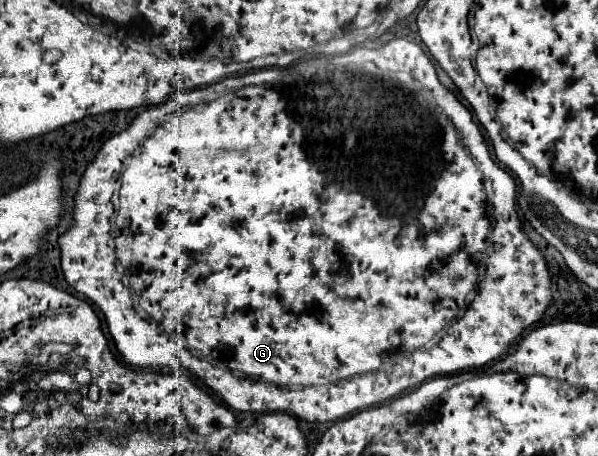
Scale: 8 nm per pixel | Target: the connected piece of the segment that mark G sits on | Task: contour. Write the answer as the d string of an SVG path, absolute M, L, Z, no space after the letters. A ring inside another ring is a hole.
M393 39L393 41L389 41L389 42L388 42L388 43L387 43L387 44L385 44L385 45L384 45L384 46L382 46L382 47L379 47L379 48L376 48L376 49L367 49L367 48L364 48L364 47L362 47L362 45L363 45L363 44L362 44L362 43L361 43L361 44L359 44L359 45L356 45L356 46L355 46L355 47L353 47L353 49L350 49L350 50L349 50L349 52L347 52L347 53L343 53L343 55L334 55L334 56L331 56L331 57L318 57L318 56L313 56L313 57L317 57L317 59L306 59L306 58L303 58L303 59L305 59L305 61L299 61L299 63L297 63L297 65L293 65L293 67L289 67L289 69L261 69L261 70L257 70L257 71L256 71L256 72L249 72L249 73L247 73L247 74L245 74L245 75L242 75L242 76L236 76L236 77L230 77L230 78L226 78L226 79L224 79L224 80L222 80L222 81L220 81L220 82L218 82L218 83L215 83L215 84L212 84L212 85L208 85L208 86L206 86L206 88L205 88L205 87L197 87L197 88L200 88L200 89L195 89L195 90L193 90L193 91L186 91L186 90L184 90L184 91L175 91L175 92L174 92L174 93L173 93L173 95L171 95L171 96L170 96L170 97L169 97L169 101L167 101L167 103L165 103L165 105L161 105L161 107L151 107L151 109L147 109L147 111L151 111L151 115L149 115L149 113L147 113L147 111L143 111L143 113L141 113L141 117L139 117L139 115L137 115L137 119L135 119L135 121L133 121L133 123L131 123L131 125L129 125L129 129L127 129L127 131L123 131L123 133L119 133L119 135L115 135L115 137L111 137L111 139L109 139L109 141L105 141L105 143L103 143L103 147L101 147L101 149L99 149L99 153L97 153L97 157L95 157L95 161L93 161L93 163L91 163L91 165L89 165L89 167L87 167L87 171L85 171L85 173L83 173L83 179L81 179L81 185L79 185L79 191L77 191L77 195L75 195L75 223L73 223L73 227L71 227L71 229L69 229L69 231L67 231L67 233L63 233L63 235L61 235L61 237L59 237L59 245L61 245L61 269L63 269L63 275L65 275L65 279L67 279L67 283L69 283L69 285L71 285L71 287L73 287L73 289L75 289L75 291L77 291L77 293L79 293L79 295L83 295L83 297L87 297L87 299L89 299L89 301L91 301L91 303L95 303L95 305L97 305L97 307L99 307L99 309L101 309L101 311L103 311L103 315L105 315L105 321L107 321L107 327L109 327L109 333L111 333L111 337L113 337L113 339L115 339L115 347L117 347L117 345L119 345L119 353L121 353L121 355L123 355L123 359L125 359L125 363L127 363L127 365L131 365L131 367L137 367L137 369L151 369L151 371L159 371L159 369L165 369L165 368L167 368L167 369L169 369L169 370L170 370L170 371L171 371L171 372L174 372L174 373L177 373L177 374L186 374L186 373L189 373L189 375L193 375L193 377L197 377L197 379L201 379L201 381L203 381L203 383L205 383L205 385L207 385L207 387L209 387L209 389L211 389L211 391L213 391L213 393L215 393L215 395L217 395L217 397L219 397L219 399L221 399L221 401L223 401L223 403L225 403L225 405L227 405L227 407L231 407L231 409L233 409L233 411L251 411L251 413L271 413L271 411L283 411L283 413L289 413L289 411L291 411L291 413L293 413L293 415L295 415L295 417L299 417L299 419L305 419L305 421L337 421L337 419L345 419L345 417L347 417L347 415L351 415L351 413L355 413L355 411L361 411L361 409L367 409L367 407L371 407L371 405L377 405L377 403L383 403L383 401L387 401L387 399L391 399L391 397L397 397L397 395L399 395L399 393L401 393L401 391L405 391L405 389L411 389L411 387L417 387L417 385L421 385L421 383L423 383L423 381L425 381L425 379L429 379L429 377L435 377L435 375L440 375L440 376L445 376L445 375L449 375L449 373L455 373L455 371L465 371L465 369L475 369L475 367L483 367L483 365L485 365L485 364L486 364L486 363L489 363L489 362L490 362L490 361L495 361L495 359L499 359L499 357L503 357L503 355L505 355L505 353L507 353L507 349L509 349L509 347L511 347L511 343L513 343L513 341L515 341L515 339L517 339L517 337L519 337L519 335L521 335L521 333L523 333L523 329L525 329L525 327L529 327L529 325L531 325L531 323L535 323L535 321L539 321L539 320L540 320L540 319L541 319L541 318L542 318L542 316L543 316L543 313L544 313L544 312L545 312L545 310L546 310L546 309L547 309L547 307L548 307L548 305L549 305L549 301L551 301L551 291L549 291L549 285L551 285L551 279L549 279L549 271L547 271L547 263L545 263L545 257L543 257L543 255L541 255L541 253L539 253L539 249L537 249L537 247L535 247L535 245L533 245L533 243L531 243L531 241L529 241L529 239L527 239L527 237L525 237L525 233L523 233L523 231L521 231L521 221L519 221L519 215L517 215L517 209L515 209L515 201L513 201L513 199L515 199L515 189L517 189L517 185L515 185L515 179L513 179L513 177L511 177L511 175L509 175L509 173L507 173L507 171L504 171L504 170L503 170L503 169L501 169L501 168L500 168L500 167L499 167L499 165L498 165L498 164L497 164L497 163L496 163L496 162L495 162L495 160L493 160L493 159L491 159L491 157L489 157L489 151L487 151L487 145L485 145L485 141L483 141L483 137L481 137L481 131L479 131L479 127L477 127L477 125L475 125L475 123L473 123L473 121L471 121L471 113L469 113L469 111L467 111L467 109L465 109L465 107L463 107L463 105L461 105L461 103L459 103L459 101L457 101L457 99L455 99L455 95L453 95L453 93L451 93L451 91L447 91L447 89L445 89L445 87L443 87L443 85L441 85L441 83L439 83L439 79L437 79L437 73L435 73L435 67L433 67L433 63L431 63L431 61L429 61L429 59L427 59L427 55L425 55L425 53L423 53L423 49L421 49L421 47L419 47L419 45L415 45L415 43L411 43L411 41L405 41L405 39ZM421 83L423 83L423 85L425 85L425 87L427 87L427 89L429 89L429 91L431 91L431 93L433 93L433 99L435 99L435 101L437 101L437 105L439 105L439 107L441 107L441 109L443 109L443 111L445 111L445 115L449 115L449 117L445 117L445 115L443 115L443 111L441 111L441 109L439 109L439 107L437 107L437 105L435 105L435 103L433 103L433 101L431 101L431 95L429 95L429 93L427 93L427 91L425 91L425 89L423 89L423 87L421 87ZM119 203L121 203L121 211L131 211L131 225L127 225L127 227L123 227L123 229L121 229L121 235L119 235L119 245L121 245L121 247L123 247L123 249L129 249L129 251L131 251L131 253L121 253L121 255L125 255L125 257L123 257L123 259L121 259L121 263L123 263L123 265L125 265L125 273L127 273L127 275L129 275L129 283L131 283L131 289L133 289L133 291L135 291L135 295L137 295L137 299L139 299L139 307L137 307L137 309L135 309L135 301L133 301L133 293L131 293L131 291L129 291L129 289L127 289L127 287L125 287L125 285L123 285L123 283L121 283L121 277L119 277L119 273L117 273L117 269L115 269L115 261L117 261L117 257L115 257L115 249L113 249L113 247L111 247L111 245L109 245L109 239L111 239L111 234L112 234L112 239L115 239L115 219L117 219L117 213L119 213ZM425 225L429 225L429 281L427 281L427 263L425 263L425 261L423 261L423 259L425 259L425 249L427 249L427 235L425 235L425 229L427 229L427 227L425 227ZM482 270L485 270L485 278L484 278L484 279L483 279L483 281L481 281L481 287L479 287L479 289L477 289L477 287L478 287L478 284L479 284L479 282L480 282L480 280L481 280L481 278L480 278L480 275L481 275L481 274L482 274ZM476 289L477 289L477 295L475 295L475 299L473 299L473 301L471 301L471 305L469 305L469 307L467 307L467 295L469 295L469 293L473 293L473 291L476 291ZM357 353L359 353L359 355L361 355L361 359L359 359L359 361L361 361L361 363L357 363L357 365L355 365L355 361L357 361L357 359L355 359L355 355L357 355Z

